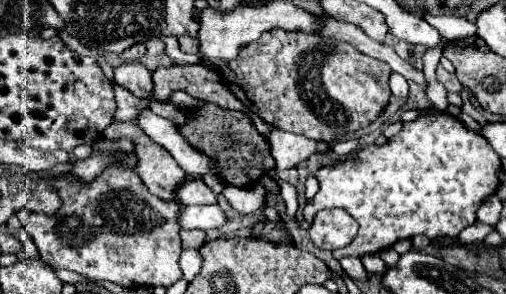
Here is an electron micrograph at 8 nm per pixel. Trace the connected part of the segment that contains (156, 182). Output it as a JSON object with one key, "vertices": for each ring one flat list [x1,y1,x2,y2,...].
{"vertices":[[113,122,103,130,105,138,129,138,135,144,137,156,137,174,149,188,149,192,157,194,159,198,173,200,173,186,185,180,177,162,161,150,135,122]]}

